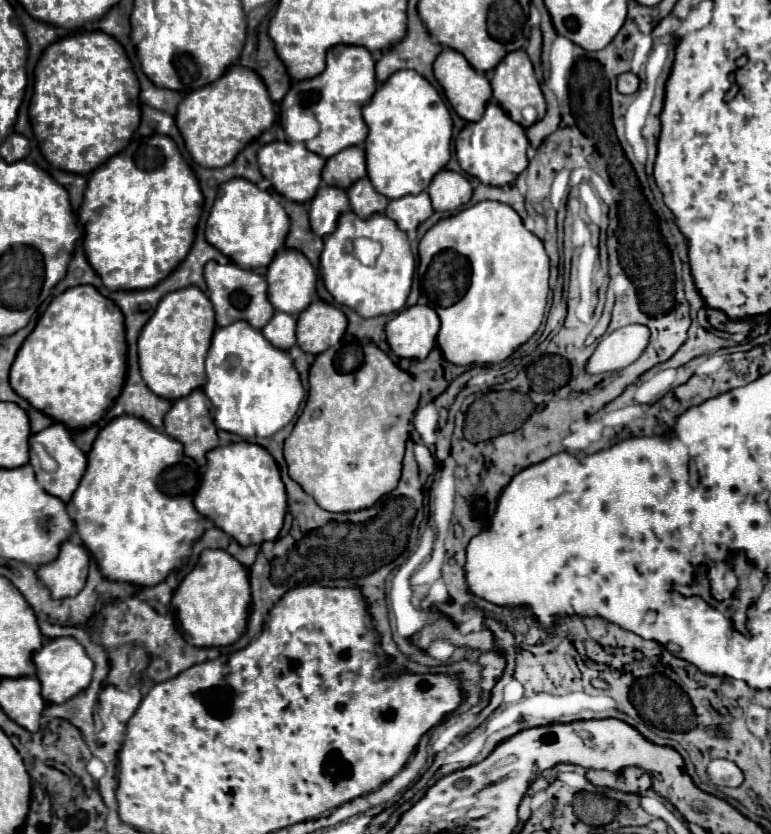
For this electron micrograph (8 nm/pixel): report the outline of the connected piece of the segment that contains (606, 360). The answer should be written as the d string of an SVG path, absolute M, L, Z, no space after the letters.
M632 323L616 329L610 335L604 335L590 357L586 369L588 373L606 373L618 371L632 365L648 347L650 331L640 323Z

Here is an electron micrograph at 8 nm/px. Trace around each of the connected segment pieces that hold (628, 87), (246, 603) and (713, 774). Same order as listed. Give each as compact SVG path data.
M622 73L618 77L618 91L620 93L636 93L640 87L640 79L634 73Z
M204 549L196 567L184 577L172 597L184 639L196 647L222 647L246 631L250 609L248 571L224 549Z
M714 759L708 765L708 777L714 785L726 785L726 787L740 787L744 781L744 773L740 767L728 759Z

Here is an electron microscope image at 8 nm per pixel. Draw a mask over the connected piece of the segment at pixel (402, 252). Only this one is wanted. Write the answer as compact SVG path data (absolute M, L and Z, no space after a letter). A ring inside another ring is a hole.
M348 211L340 217L336 231L324 237L324 251L320 257L320 273L322 273L324 285L330 291L330 295L336 299L336 303L352 307L362 317L390 315L400 311L410 293L414 267L416 267L416 261L406 233L400 231L396 223L392 223L392 219L388 219L382 213L376 213L368 219L360 219L356 213ZM356 237L368 237L382 243L382 255L378 257L376 265L364 267L352 255L352 241Z

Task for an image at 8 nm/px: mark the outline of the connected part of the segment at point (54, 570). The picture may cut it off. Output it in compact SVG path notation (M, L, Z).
M68 541L60 547L60 555L56 561L46 563L38 569L40 581L50 589L54 599L74 597L86 583L88 577L90 555L84 545Z

